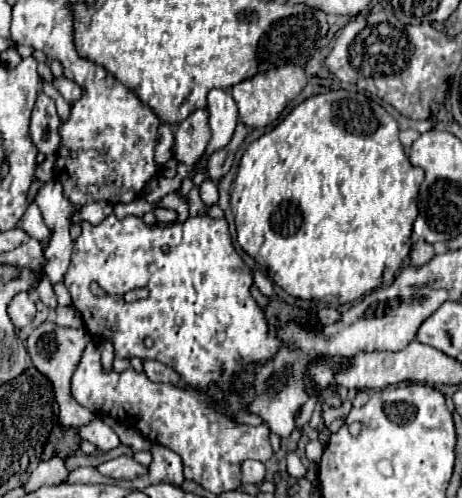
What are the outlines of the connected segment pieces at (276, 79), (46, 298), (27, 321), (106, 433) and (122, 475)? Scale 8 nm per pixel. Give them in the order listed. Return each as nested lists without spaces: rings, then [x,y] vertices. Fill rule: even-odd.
[[[283,65],[277,69],[269,69],[265,73],[257,73],[251,79],[245,79],[245,81],[233,85],[231,95],[239,109],[239,121],[245,123],[247,127],[267,127],[269,123],[273,123],[279,117],[279,113],[285,109],[285,105],[303,91],[305,83],[307,83],[307,77],[301,67]]]
[[[49,281],[49,283],[41,283],[41,287],[37,287],[37,291],[39,291],[41,301],[43,301],[47,307],[51,307],[51,309],[57,307],[57,297],[55,297],[53,283],[51,283],[51,281]]]
[[[21,291],[11,299],[9,317],[11,317],[11,321],[17,329],[23,329],[23,327],[31,325],[33,317],[35,317],[35,303],[29,299],[27,291]]]
[[[95,417],[93,421],[89,421],[89,425],[81,425],[79,435],[81,435],[81,439],[97,445],[99,451],[103,451],[103,453],[111,451],[119,445],[117,433],[101,417]]]
[[[115,457],[111,461],[105,461],[101,465],[97,465],[97,471],[105,477],[111,477],[115,481],[133,481],[139,475],[147,473],[147,469],[143,465],[139,465],[137,461],[133,461],[131,457]]]

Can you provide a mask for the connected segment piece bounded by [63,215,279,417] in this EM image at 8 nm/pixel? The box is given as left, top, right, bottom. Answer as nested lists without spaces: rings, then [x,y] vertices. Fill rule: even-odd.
[[[109,215],[103,223],[91,225],[87,221],[81,223],[81,235],[75,241],[75,251],[71,257],[71,265],[63,277],[63,283],[67,291],[71,293],[73,307],[81,313],[83,323],[91,337],[99,341],[113,341],[115,355],[131,359],[157,359],[169,367],[173,367],[181,379],[195,387],[205,391],[209,385],[219,385],[229,393],[227,403],[217,403],[219,409],[225,415],[233,415],[235,411],[245,409],[245,403],[253,399],[253,391],[247,391],[245,399],[231,393],[231,379],[253,363],[263,363],[275,355],[279,349],[279,339],[271,333],[263,309],[257,305],[257,301],[251,297],[251,285],[253,277],[249,267],[243,263],[243,259],[233,249],[227,221],[225,219],[211,219],[211,217],[191,217],[183,225],[181,223],[169,223],[169,225],[145,225],[141,217],[125,217],[117,219],[115,215]],[[169,245],[171,253],[163,253],[161,247]],[[97,281],[107,295],[95,297],[89,291],[89,285]],[[145,287],[149,289],[147,299],[139,299],[135,303],[125,303],[121,295],[129,289]],[[145,337],[153,339],[153,347],[147,349],[143,345]]]

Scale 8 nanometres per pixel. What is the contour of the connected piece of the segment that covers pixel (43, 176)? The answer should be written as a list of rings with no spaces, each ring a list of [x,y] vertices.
[[[48,155],[46,156],[43,163],[37,166],[35,172],[35,178],[40,182],[47,182],[54,178],[54,163],[55,163],[56,156],[55,155]]]

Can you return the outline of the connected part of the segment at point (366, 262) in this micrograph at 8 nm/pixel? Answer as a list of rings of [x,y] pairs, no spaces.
[[[345,89],[315,95],[299,103],[275,129],[271,129],[269,133],[253,141],[243,153],[241,163],[239,163],[239,173],[233,183],[233,193],[231,193],[231,209],[235,215],[235,225],[237,225],[237,241],[243,247],[243,251],[257,261],[261,271],[269,279],[273,279],[281,289],[285,289],[289,295],[307,299],[307,301],[319,301],[323,305],[325,303],[343,305],[395,279],[395,273],[399,271],[403,259],[410,254],[412,248],[411,234],[413,221],[417,217],[417,193],[419,193],[421,181],[423,181],[423,169],[411,167],[405,155],[405,149],[399,141],[397,121],[379,103],[371,101],[363,93],[345,91]]]

